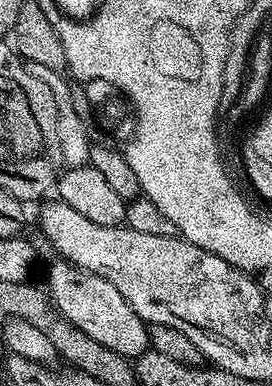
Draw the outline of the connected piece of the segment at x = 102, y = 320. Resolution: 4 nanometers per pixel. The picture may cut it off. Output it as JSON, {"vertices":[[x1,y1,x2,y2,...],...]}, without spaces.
{"vertices":[[58,259,55,262,44,285,50,300,62,317,68,319,68,323,80,327,84,335,89,335,91,339,96,339,96,343,109,347,111,351,116,351,116,355,127,359,137,359,150,349,150,330,146,322,136,315,128,299,124,299,124,295,120,295,120,291,116,291,108,279,76,267,70,261]]}

